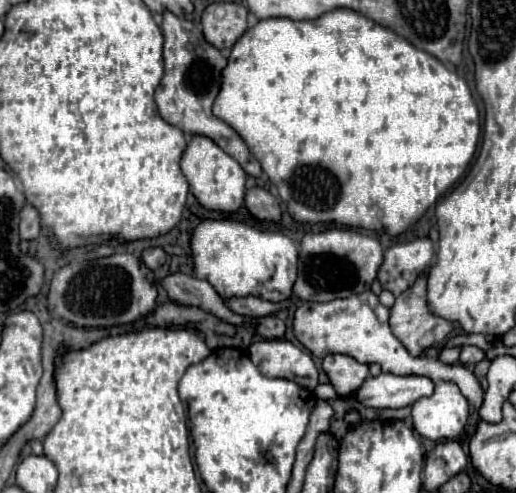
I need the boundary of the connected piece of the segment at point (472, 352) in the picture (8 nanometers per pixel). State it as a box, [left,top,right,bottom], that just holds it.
[459,347,485,365]

